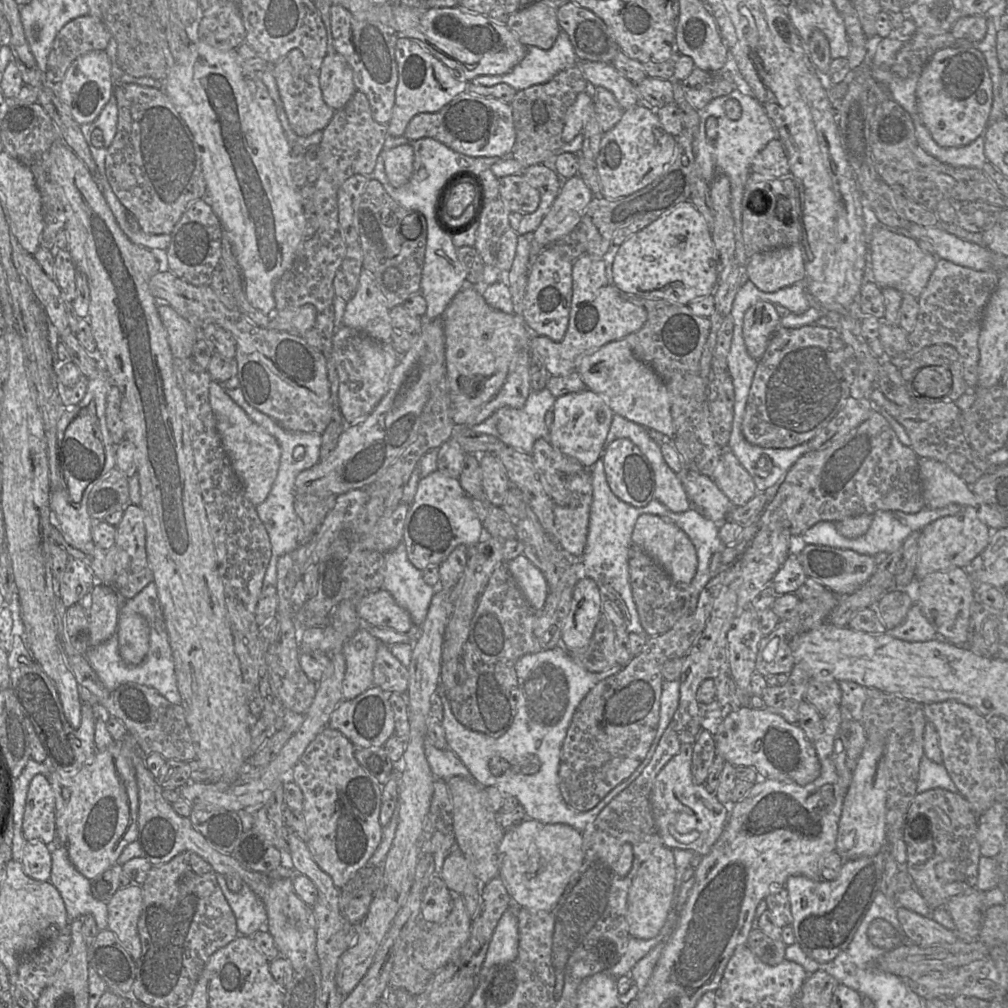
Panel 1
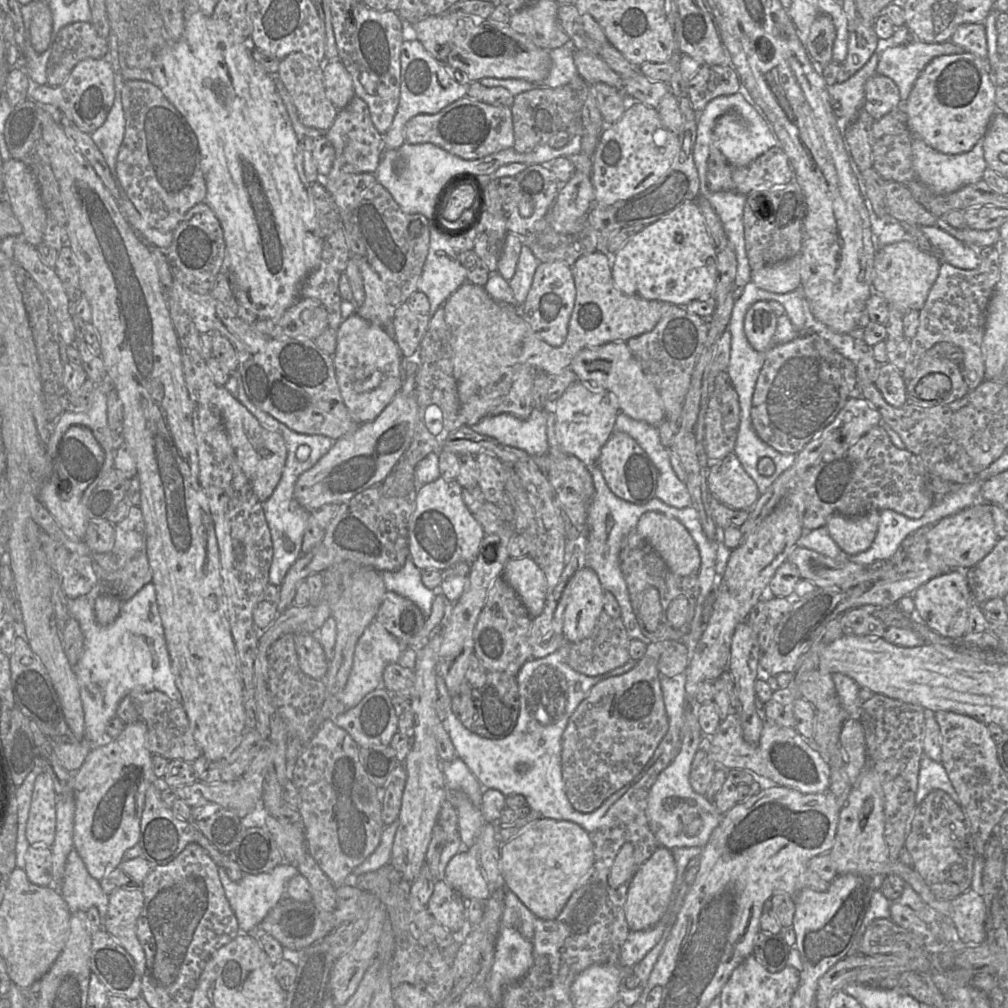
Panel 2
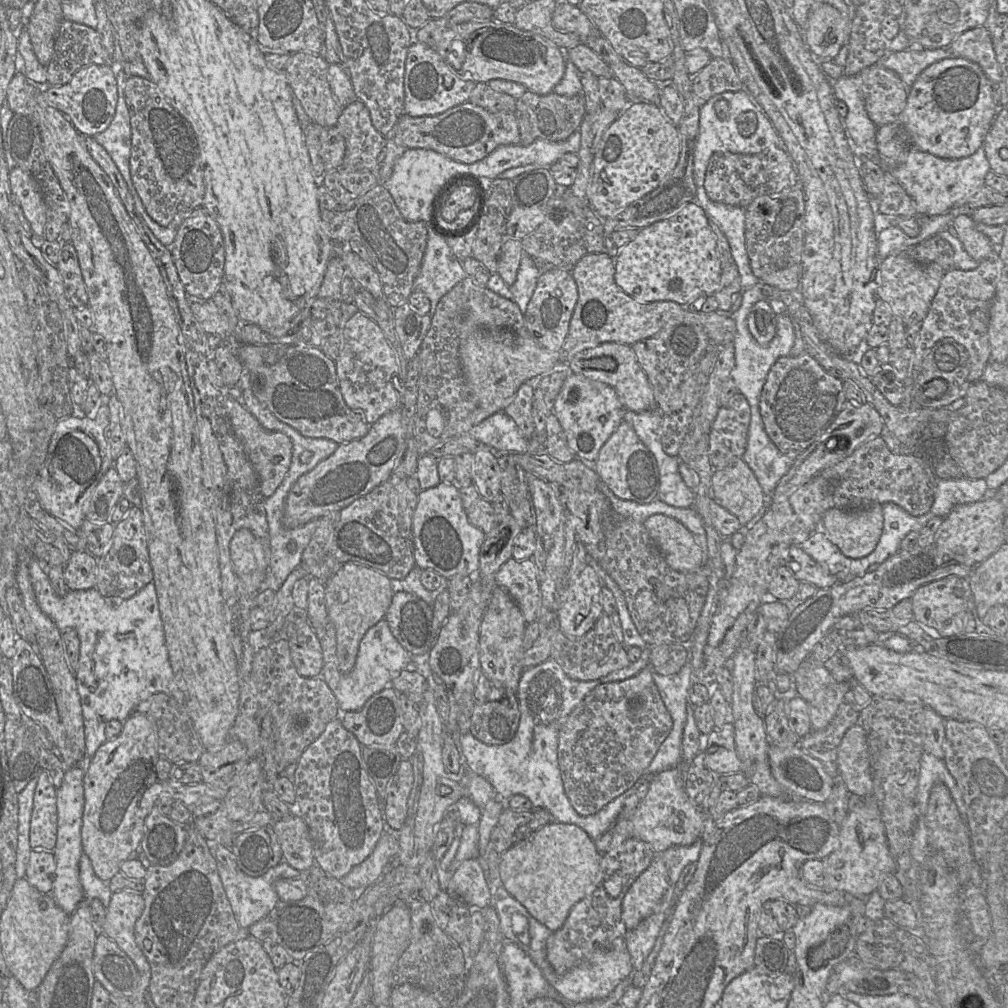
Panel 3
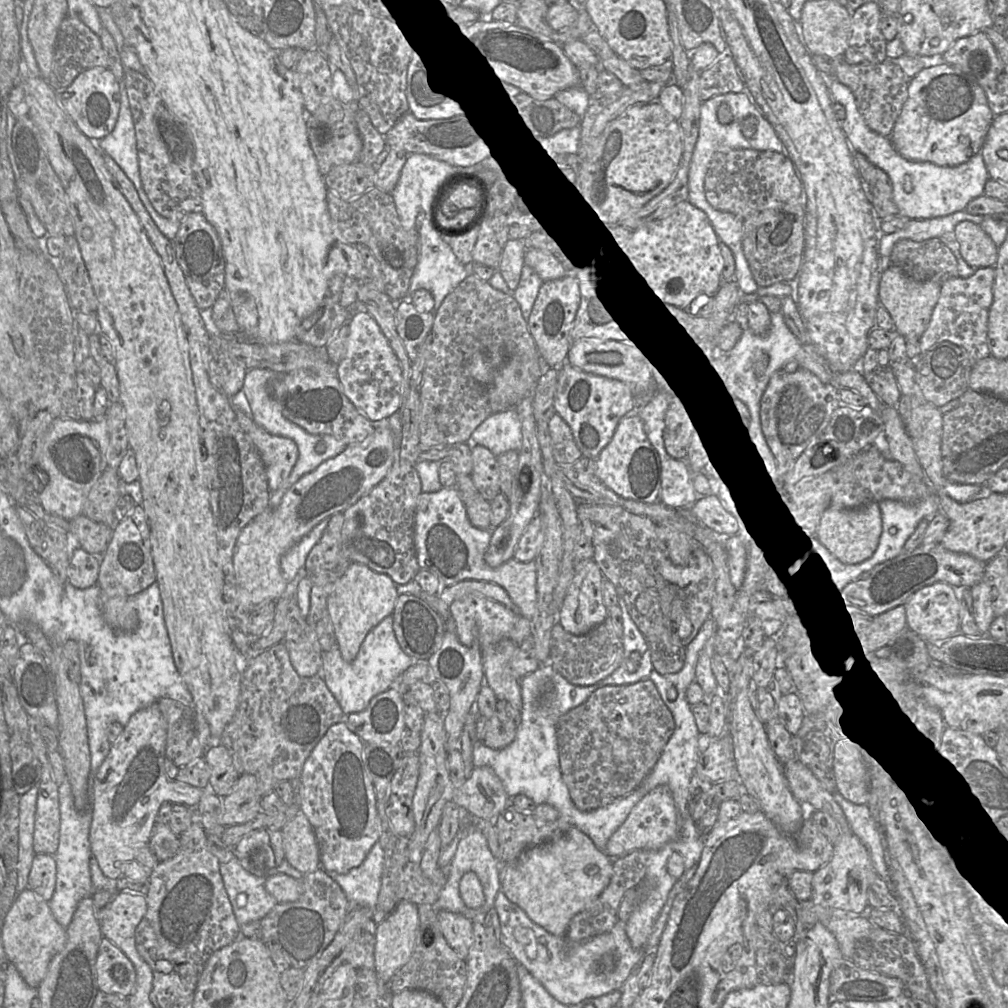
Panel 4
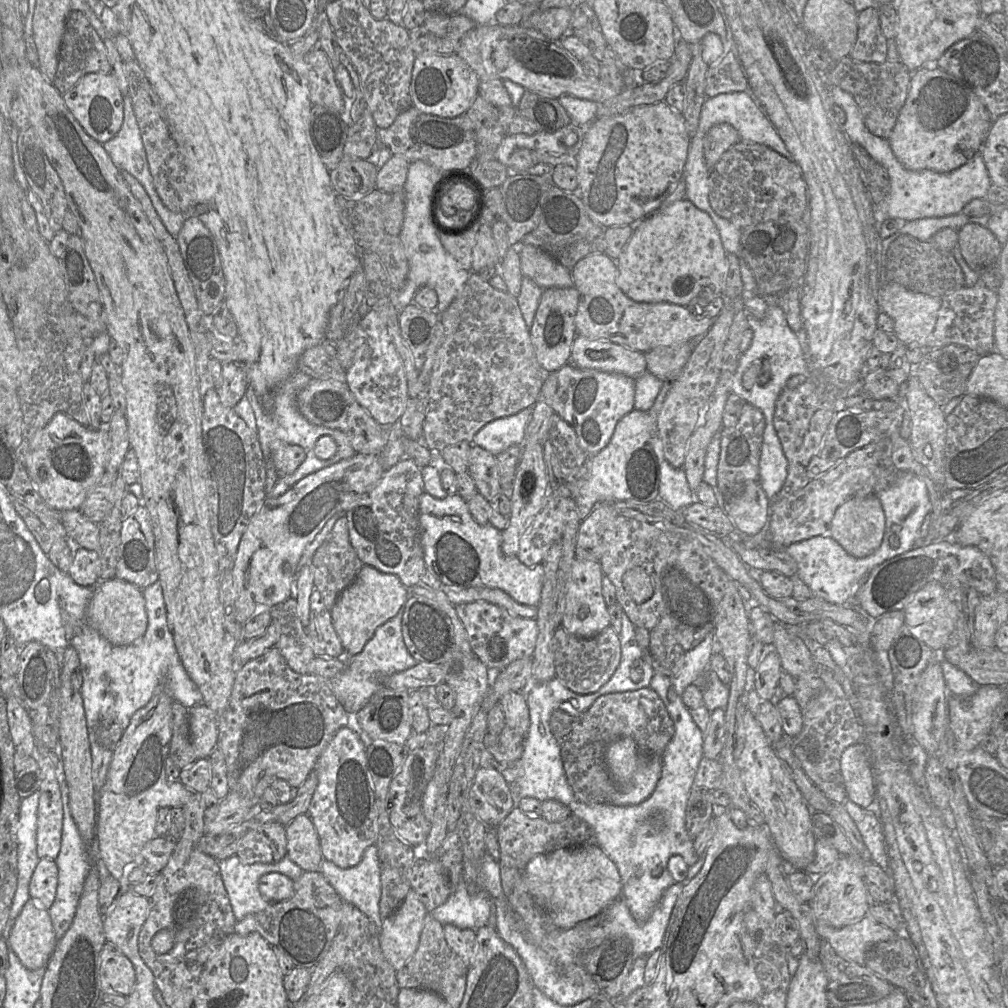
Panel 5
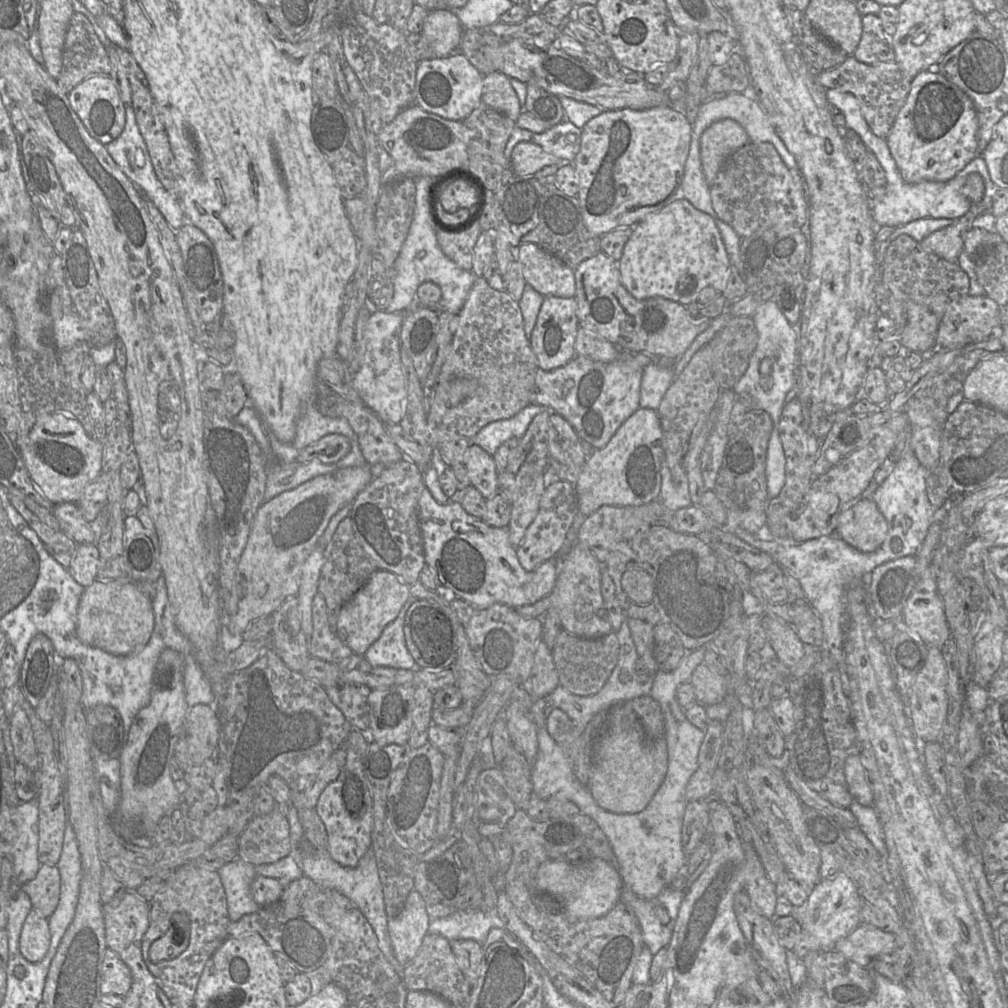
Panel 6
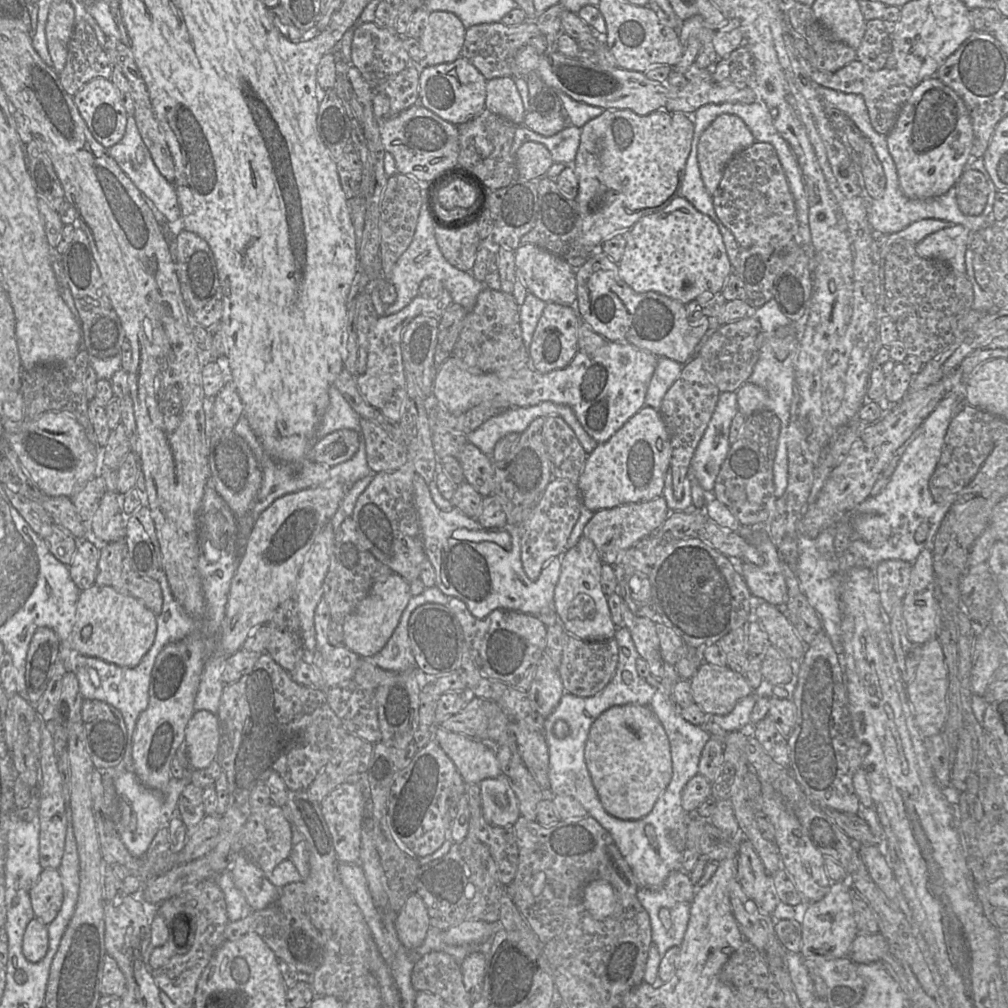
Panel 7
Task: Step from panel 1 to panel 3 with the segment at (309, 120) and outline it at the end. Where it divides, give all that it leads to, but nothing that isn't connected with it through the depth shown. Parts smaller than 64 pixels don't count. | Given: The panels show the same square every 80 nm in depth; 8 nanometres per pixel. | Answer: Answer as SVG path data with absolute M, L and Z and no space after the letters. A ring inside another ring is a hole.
M296 52L291 55L284 73L292 96L301 103L311 121L323 127L335 127L343 107L335 99L328 81L329 63L320 54Z

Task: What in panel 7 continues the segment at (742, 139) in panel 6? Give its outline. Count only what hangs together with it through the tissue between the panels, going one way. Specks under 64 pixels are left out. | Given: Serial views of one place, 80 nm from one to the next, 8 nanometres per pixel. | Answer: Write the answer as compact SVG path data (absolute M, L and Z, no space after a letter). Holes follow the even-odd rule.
M719 115L704 130L698 141L697 159L704 186L711 196L717 190L728 162L754 142L751 132L736 115Z

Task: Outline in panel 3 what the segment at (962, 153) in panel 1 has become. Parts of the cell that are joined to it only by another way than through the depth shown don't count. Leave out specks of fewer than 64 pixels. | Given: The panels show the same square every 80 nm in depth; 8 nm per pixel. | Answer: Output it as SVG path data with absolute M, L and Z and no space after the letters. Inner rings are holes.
M983 145L972 155L960 159L940 158L910 146L905 162L886 172L890 172L902 185L912 199L919 216L934 216L945 213L951 208L966 205L968 199L985 185L985 176L989 170L991 169Z

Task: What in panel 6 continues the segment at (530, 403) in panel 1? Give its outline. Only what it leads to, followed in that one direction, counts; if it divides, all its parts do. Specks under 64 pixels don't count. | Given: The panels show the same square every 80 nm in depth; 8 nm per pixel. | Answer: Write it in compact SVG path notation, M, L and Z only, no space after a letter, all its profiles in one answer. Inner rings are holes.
M530 404L511 418L493 421L470 439L471 444L477 444L493 456L499 446L508 439L520 439L533 418L546 409L548 408L538 404Z

